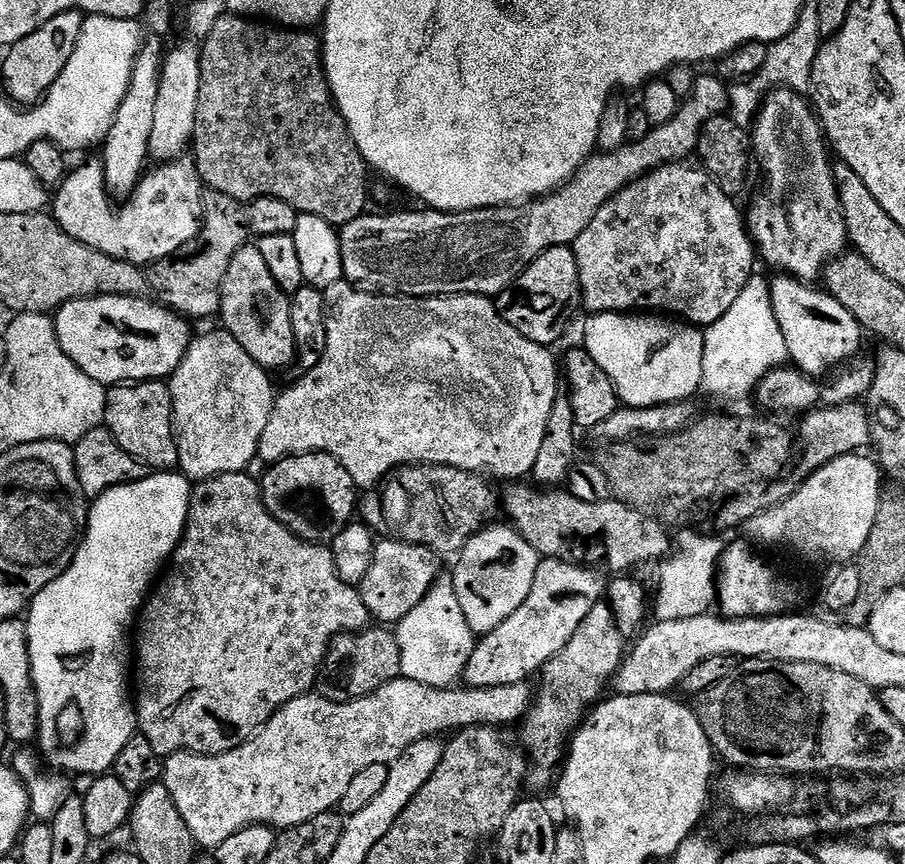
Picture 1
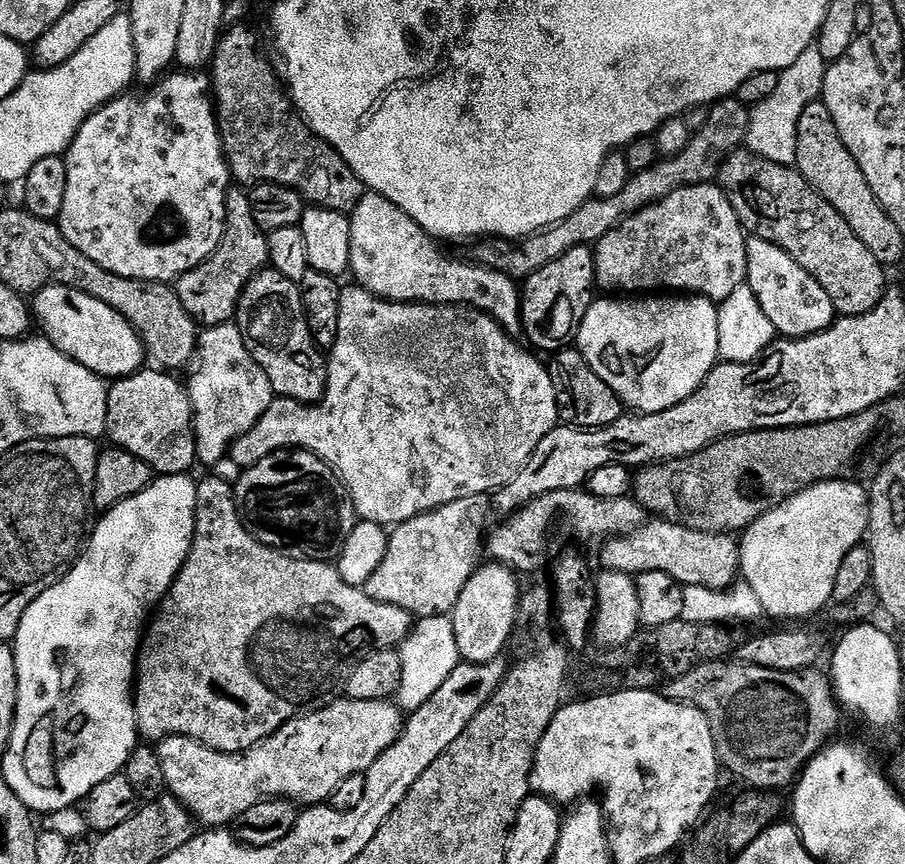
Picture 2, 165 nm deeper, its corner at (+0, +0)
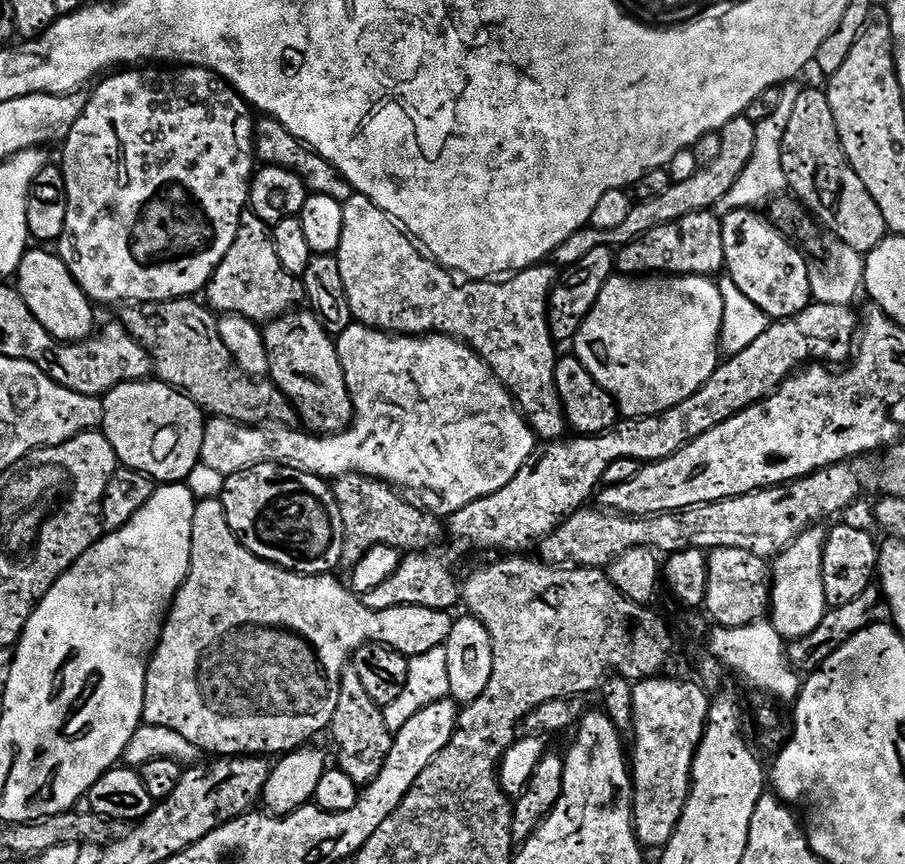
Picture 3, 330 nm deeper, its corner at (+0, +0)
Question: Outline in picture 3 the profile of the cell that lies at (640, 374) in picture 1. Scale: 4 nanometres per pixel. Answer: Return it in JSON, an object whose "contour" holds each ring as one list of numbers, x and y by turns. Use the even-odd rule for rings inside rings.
{"contour":[[613,274,602,286,602,294,594,302,590,314,582,322,574,341,574,355,580,359,582,366,590,370,590,374,604,389,616,399,617,409,625,417,635,418,637,416,653,416,659,412,670,410,678,406,690,394,694,394,703,384,714,374,718,363,718,353,720,352,720,327,722,326,722,294,720,285,715,279,707,276,673,276,671,274,653,274,650,276,626,276,623,274]]}

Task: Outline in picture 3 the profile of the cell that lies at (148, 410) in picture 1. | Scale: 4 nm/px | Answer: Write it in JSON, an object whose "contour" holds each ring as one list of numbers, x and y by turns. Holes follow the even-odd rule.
{"contour":[[159,378,146,380,127,380,125,384,116,384,108,392,105,392,104,423,102,431,110,442,117,461,123,467,132,468,136,472,146,474,157,485,178,484,187,481,191,471,202,463,202,438,206,423,205,413,192,399,179,392,177,388,171,388]]}

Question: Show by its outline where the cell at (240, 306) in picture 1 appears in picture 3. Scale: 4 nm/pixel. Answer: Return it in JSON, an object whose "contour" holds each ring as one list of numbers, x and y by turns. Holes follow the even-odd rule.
{"contour":[[300,311,285,312,276,320,268,321,263,329,268,351,268,376,296,409,299,423,307,431,334,436,352,424,352,399,342,370,340,349,315,312]]}

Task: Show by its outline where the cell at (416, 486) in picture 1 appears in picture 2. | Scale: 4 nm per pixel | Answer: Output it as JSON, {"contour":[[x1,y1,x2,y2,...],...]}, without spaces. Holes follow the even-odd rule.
{"contour":[[571,488,542,494,531,500,529,504,523,504,518,511,501,519,499,523,487,533,487,555,495,563,511,568,517,574,523,574,523,572,536,572,547,562,548,547,552,544,552,531,559,524,572,528,573,534,580,540,604,542,613,536,627,534,641,528,646,523,646,513,635,498,623,496,603,500,594,498,594,494,586,490]]}

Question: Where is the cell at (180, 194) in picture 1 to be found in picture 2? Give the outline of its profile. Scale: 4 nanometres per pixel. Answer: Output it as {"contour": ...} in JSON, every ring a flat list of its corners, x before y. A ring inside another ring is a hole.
{"contour":[[176,70,157,80,155,84,145,87,143,91,141,96,132,96,133,94,117,96,115,100,90,114,90,118,86,118,86,122,78,130,74,142,66,153,66,202,62,202,62,214,58,223,70,246,82,250,82,254,86,254,86,258,91,258,93,262,98,262,98,266,122,278,175,282,182,274,194,270,199,264,210,259,216,247,222,242,224,226,228,223,226,210,226,198,230,187,228,161,224,159,220,127,216,122,212,81,203,71]]}

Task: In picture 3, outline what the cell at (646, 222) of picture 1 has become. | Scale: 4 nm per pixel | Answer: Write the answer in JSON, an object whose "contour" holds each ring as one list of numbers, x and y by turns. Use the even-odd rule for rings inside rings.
{"contour":[[715,211,691,212,669,224,660,224,654,230,645,232,636,240,631,240,615,253,617,273,626,276,650,276,653,274,671,274,673,276,715,277,715,272,723,273,726,265,726,250,722,248,721,217]]}

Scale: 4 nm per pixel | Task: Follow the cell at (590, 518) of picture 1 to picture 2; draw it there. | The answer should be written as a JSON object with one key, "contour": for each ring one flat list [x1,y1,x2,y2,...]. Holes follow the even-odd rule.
{"contour":[[663,518,649,519,638,530,613,536,601,548,604,548,600,552,601,569,633,578,658,570,670,574,685,588,706,586,723,592,731,589,740,576,740,545,735,535,694,530]]}

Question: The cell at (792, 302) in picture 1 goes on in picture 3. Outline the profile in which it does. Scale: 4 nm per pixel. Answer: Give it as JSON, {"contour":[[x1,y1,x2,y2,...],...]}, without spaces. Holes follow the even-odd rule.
{"contour":[[736,208,733,212,723,213,720,225,722,226,722,248,726,250,726,276,758,306,773,321,785,320,802,310,806,310,813,303,811,282,808,277,810,264,804,261,804,256,792,245,793,241,784,233,773,226,767,215,756,210,747,208]]}

